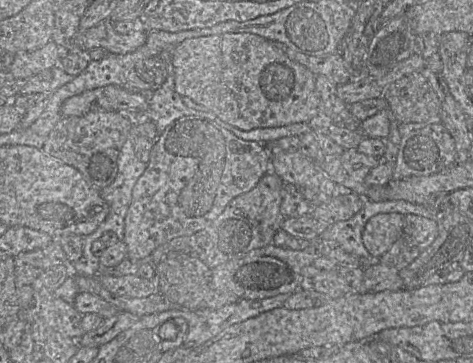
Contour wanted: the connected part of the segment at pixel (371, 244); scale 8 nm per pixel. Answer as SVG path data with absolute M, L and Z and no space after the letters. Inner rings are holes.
M381 213L373 216L363 230L363 240L369 255L379 260L397 241L406 217L400 213Z

